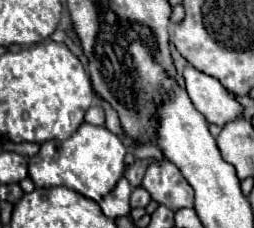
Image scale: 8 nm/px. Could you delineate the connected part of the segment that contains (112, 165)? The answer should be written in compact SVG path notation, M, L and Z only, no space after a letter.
M83 123L65 141L45 141L41 151L29 159L29 177L35 187L69 187L83 197L101 201L123 175L123 157L127 149L107 127Z

